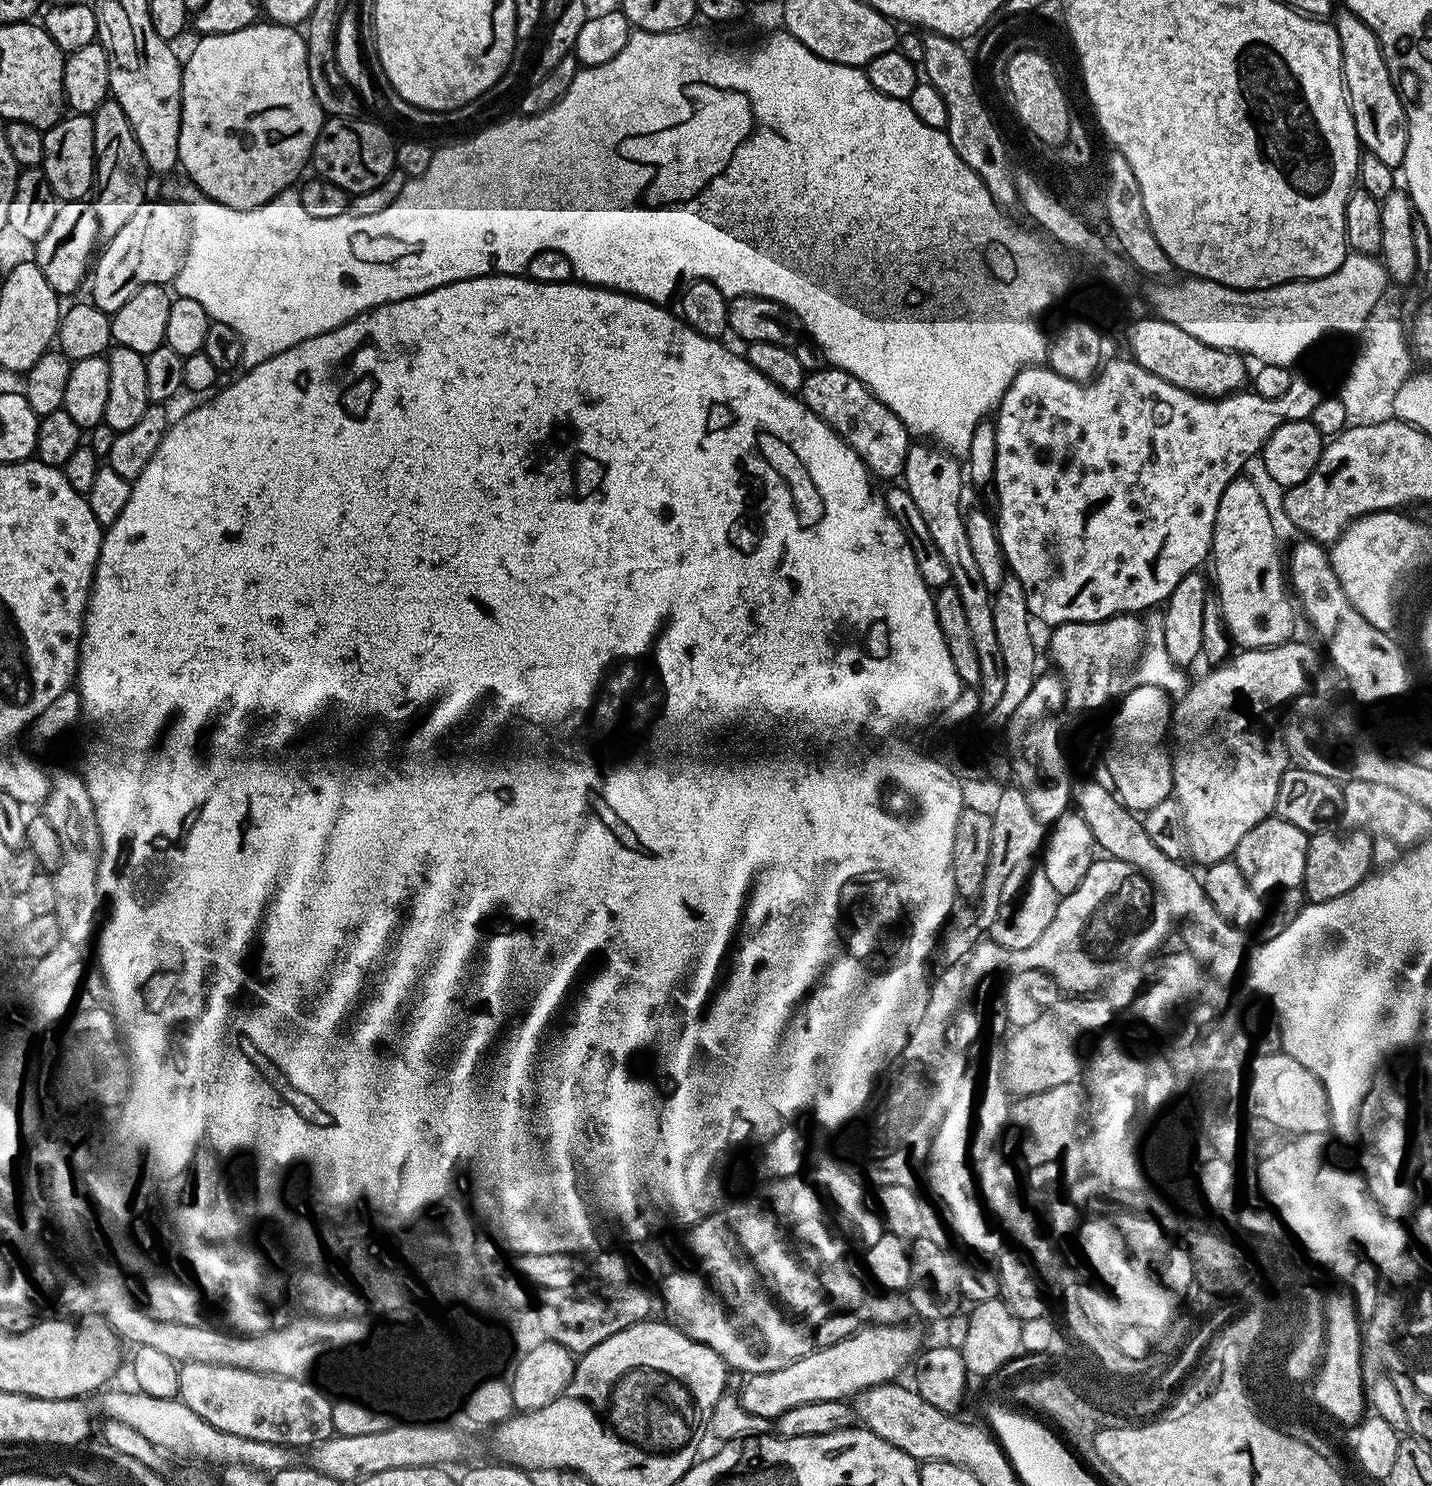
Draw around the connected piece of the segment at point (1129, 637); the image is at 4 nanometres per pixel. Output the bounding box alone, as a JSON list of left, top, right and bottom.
[1048,614,1144,712]

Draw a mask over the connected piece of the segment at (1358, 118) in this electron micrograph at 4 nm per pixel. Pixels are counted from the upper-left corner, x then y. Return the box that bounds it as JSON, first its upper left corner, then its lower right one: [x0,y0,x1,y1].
[1334,6,1408,170]

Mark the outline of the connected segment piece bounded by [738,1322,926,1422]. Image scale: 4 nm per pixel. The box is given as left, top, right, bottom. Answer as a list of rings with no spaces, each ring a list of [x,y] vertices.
[[[872,1322],[869,1325],[869,1328],[857,1328],[854,1334],[850,1334],[850,1338],[835,1346],[813,1347],[802,1358],[790,1362],[790,1366],[782,1366],[782,1370],[748,1376],[745,1384],[738,1388],[741,1406],[758,1418],[775,1422],[779,1416],[786,1414],[786,1410],[794,1410],[794,1406],[831,1400],[847,1401],[867,1388],[893,1383],[899,1377],[896,1375],[904,1367],[907,1369],[925,1347],[924,1332],[916,1322]]]

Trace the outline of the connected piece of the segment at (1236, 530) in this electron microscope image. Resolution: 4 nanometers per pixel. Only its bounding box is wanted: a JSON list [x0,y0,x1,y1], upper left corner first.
[1210,479,1297,649]

